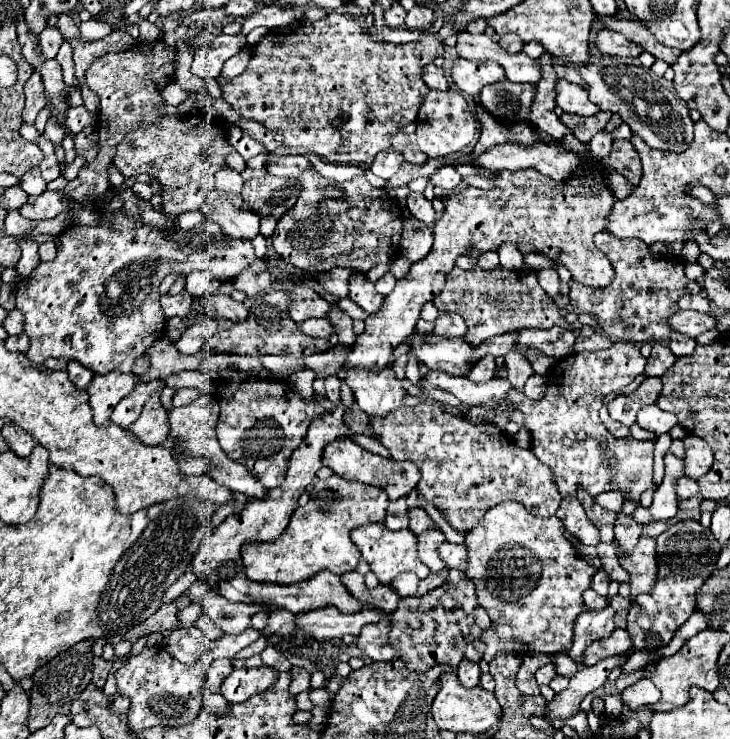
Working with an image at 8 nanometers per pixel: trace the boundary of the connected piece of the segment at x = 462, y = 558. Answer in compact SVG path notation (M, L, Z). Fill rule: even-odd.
M444 542L438 548L438 556L444 560L444 564L448 568L458 568L458 570L466 570L468 568L468 554L466 554L466 546L458 546L458 544L448 544Z

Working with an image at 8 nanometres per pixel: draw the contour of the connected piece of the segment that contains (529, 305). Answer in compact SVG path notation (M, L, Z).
M454 266L446 278L444 290L434 298L434 306L440 314L454 312L466 320L468 330L464 334L464 340L472 346L482 344L486 338L518 332L524 328L568 328L568 322L560 316L554 300L540 288L534 274L512 272L502 266L498 266L496 270L482 270L480 266L476 266L474 270L460 270Z

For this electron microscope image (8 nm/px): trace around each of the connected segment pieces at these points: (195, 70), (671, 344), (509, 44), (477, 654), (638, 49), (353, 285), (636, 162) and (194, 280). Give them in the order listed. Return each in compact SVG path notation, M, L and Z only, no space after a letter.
M228 34L218 36L212 46L204 46L202 50L198 50L198 54L194 56L194 62L192 62L192 74L200 76L202 80L218 78L224 62L230 56L238 54L244 44L246 44L246 38L242 34L238 34L238 36L228 36Z
M670 334L668 338L668 348L672 350L674 356L690 356L694 346L696 342L692 338L686 338L684 334Z
M509 34L500 38L500 46L502 46L506 52L510 52L510 54L516 54L516 52L520 52L520 50L524 48L524 42L522 42L517 35Z
M478 640L478 642L470 642L470 646L466 648L466 656L472 660L472 662L480 662L482 660L482 656L484 656L484 648L486 646L482 646L482 642Z
M608 28L600 30L596 34L596 40L594 40L598 52L602 54L608 54L608 56L640 56L644 52L642 46L634 44L630 38L626 38L624 34L618 34L618 32L612 32Z
M362 274L350 276L350 298L368 314L372 314L374 310L378 310L378 306L382 306L382 296L376 292L374 284Z
M616 140L612 144L608 164L614 166L614 170L624 174L626 178L630 178L630 182L634 182L634 184L638 184L642 178L642 162L640 162L640 156L636 154L636 150L632 148L630 140Z
M192 272L186 276L186 290L192 296L198 294L216 294L220 290L220 282L210 272Z

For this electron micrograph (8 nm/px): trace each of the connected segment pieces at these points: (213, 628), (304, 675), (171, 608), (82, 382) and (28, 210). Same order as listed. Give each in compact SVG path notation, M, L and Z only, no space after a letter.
M204 612L198 616L196 626L206 634L208 640L216 640L218 636L222 636L222 630L220 630L220 628L218 628L218 626L216 626L216 624L214 624L214 622L204 614Z
M294 666L294 668L290 670L290 674L292 674L290 690L294 690L294 694L300 694L300 692L304 692L304 690L310 686L310 674L308 674L304 668Z
M172 600L170 604L164 604L156 614L152 614L144 624L136 626L134 630L130 630L128 634L122 636L122 640L128 640L128 642L136 642L138 638L142 636L150 636L154 632L164 632L164 630L176 630L180 626L178 622L178 606L176 606L176 600Z
M70 360L68 362L68 376L70 376L70 380L74 382L74 386L78 386L78 388L86 388L88 384L90 384L90 380L92 380L92 372L90 370L86 370L86 366L82 366L80 362L76 362L76 360Z
M46 190L42 192L34 204L26 204L20 208L20 214L28 220L50 220L58 216L60 212L68 210L68 202L62 200L64 192L62 190Z

